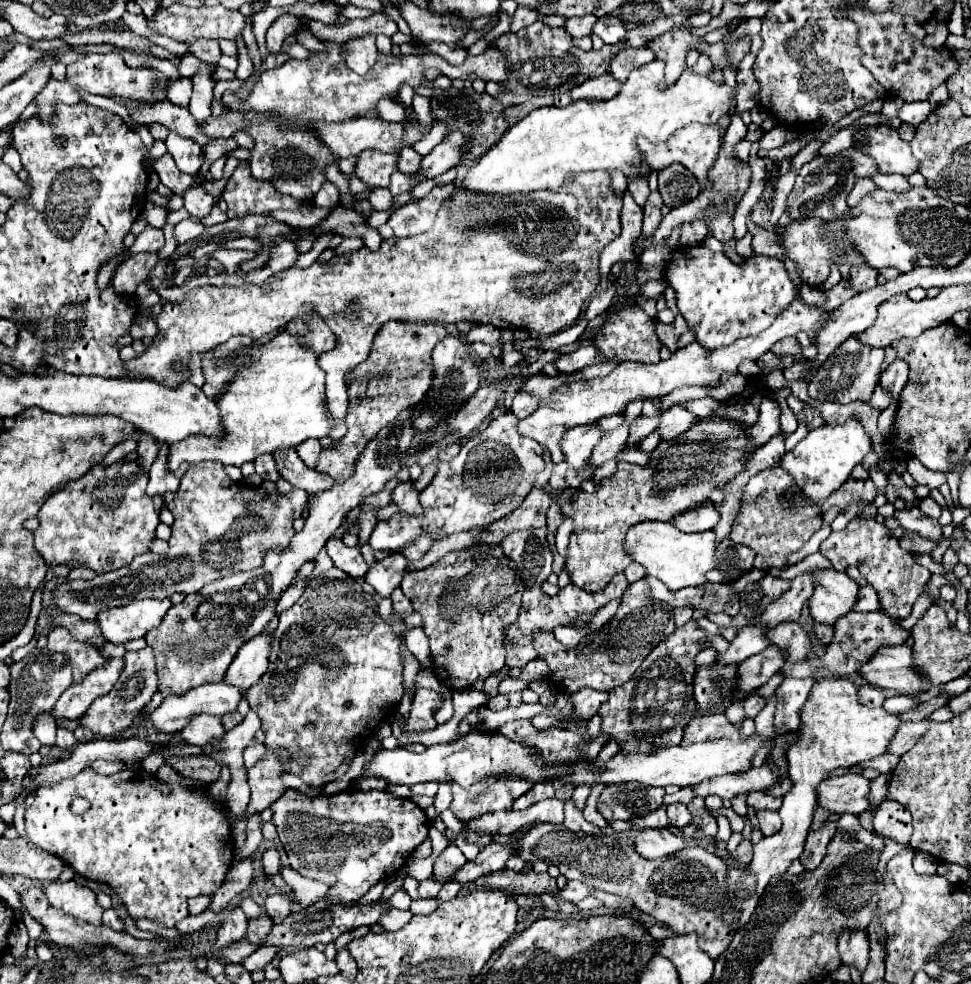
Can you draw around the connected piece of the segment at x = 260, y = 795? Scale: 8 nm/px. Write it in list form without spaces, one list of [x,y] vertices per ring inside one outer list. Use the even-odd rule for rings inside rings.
[[[269,751],[263,761],[259,761],[253,769],[249,769],[249,783],[253,789],[253,797],[243,813],[243,819],[249,819],[251,815],[261,813],[273,801],[277,801],[277,797],[281,797],[281,793],[285,791],[279,775],[283,771],[283,765],[275,757],[277,755],[275,753],[271,755]]]

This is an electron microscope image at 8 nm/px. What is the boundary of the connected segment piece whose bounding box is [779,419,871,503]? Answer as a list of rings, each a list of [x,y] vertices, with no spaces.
[[[849,419],[843,425],[823,425],[819,429],[813,429],[803,437],[795,449],[787,451],[781,457],[781,469],[787,471],[793,477],[793,485],[813,503],[819,503],[827,499],[833,491],[837,491],[851,475],[853,467],[871,451],[871,437],[863,429],[863,425],[857,419]]]

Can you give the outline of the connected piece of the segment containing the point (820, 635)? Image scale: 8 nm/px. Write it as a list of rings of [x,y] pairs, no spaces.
[[[815,623],[815,625],[813,625],[813,633],[815,633],[815,637],[817,637],[821,643],[825,643],[825,645],[831,643],[833,629],[831,629],[831,627],[825,627],[825,623]]]

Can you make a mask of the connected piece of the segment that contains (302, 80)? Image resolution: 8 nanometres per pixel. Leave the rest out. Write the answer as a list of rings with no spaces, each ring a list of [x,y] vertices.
[[[327,43],[329,51],[327,53],[315,53],[307,61],[291,59],[283,67],[265,71],[259,81],[253,87],[253,93],[249,95],[247,101],[241,101],[233,93],[223,95],[223,103],[229,109],[239,109],[239,111],[273,111],[279,113],[285,119],[309,119],[309,121],[345,121],[355,117],[359,111],[369,111],[377,107],[377,101],[381,97],[393,99],[399,93],[401,83],[409,83],[411,87],[419,85],[425,81],[423,71],[429,67],[441,69],[449,79],[461,79],[461,81],[505,81],[507,79],[507,69],[505,69],[505,55],[497,51],[495,47],[489,47],[481,55],[469,55],[463,65],[455,67],[449,65],[443,57],[435,53],[425,53],[425,55],[379,55],[375,67],[365,75],[353,73],[341,53],[341,45],[337,43]]]

